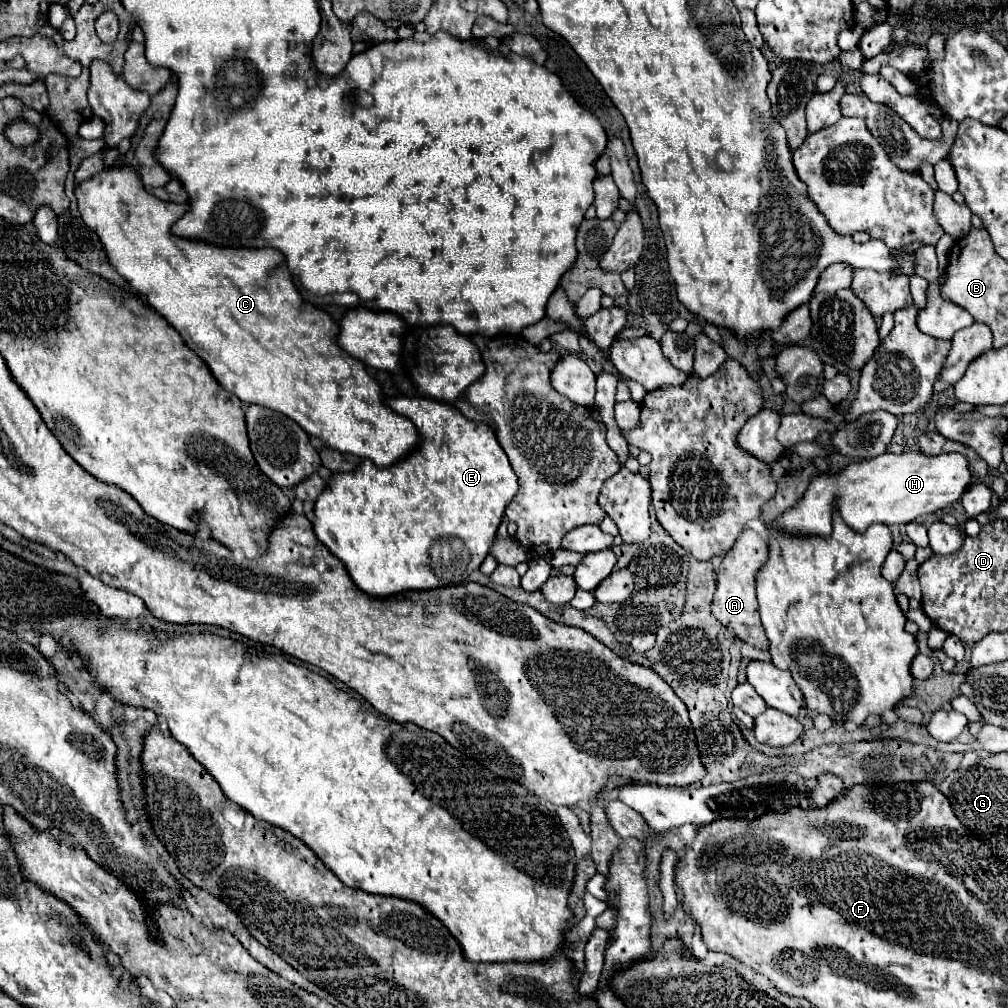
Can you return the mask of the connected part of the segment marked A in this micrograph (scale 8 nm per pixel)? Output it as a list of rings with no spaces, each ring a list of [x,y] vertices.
[[[744,529],[740,537],[736,539],[736,545],[724,555],[724,561],[718,569],[718,581],[716,581],[716,593],[712,601],[712,613],[714,617],[734,631],[734,635],[748,645],[768,651],[768,637],[764,635],[764,627],[758,615],[758,601],[756,601],[756,573],[766,565],[768,561],[768,541],[752,531]]]

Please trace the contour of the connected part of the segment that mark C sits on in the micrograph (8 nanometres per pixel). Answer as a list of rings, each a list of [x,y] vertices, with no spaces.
[[[114,165],[96,173],[92,179],[82,181],[74,193],[82,221],[98,233],[112,267],[148,299],[150,307],[206,361],[218,383],[240,397],[240,401],[274,409],[294,419],[308,435],[322,439],[328,447],[366,457],[378,467],[398,463],[420,445],[420,435],[412,421],[386,405],[382,385],[366,371],[360,359],[348,355],[338,345],[338,323],[326,311],[302,301],[278,249],[228,249],[172,235],[172,223],[186,213],[188,205],[156,199],[126,165]]]

